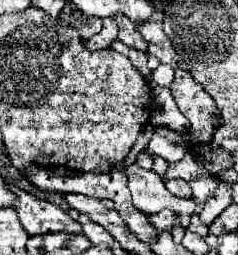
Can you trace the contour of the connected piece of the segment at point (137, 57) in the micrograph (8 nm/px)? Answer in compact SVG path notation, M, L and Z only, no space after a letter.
M116 40L112 44L111 49L128 57L128 59L130 59L134 67L136 67L136 69L138 69L138 71L142 73L144 79L146 79L148 83L150 82L151 71L147 67L147 53L142 53L141 51L128 47L125 44L123 44L120 40Z

